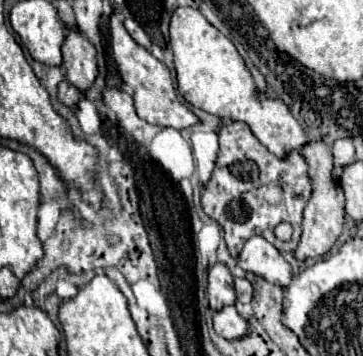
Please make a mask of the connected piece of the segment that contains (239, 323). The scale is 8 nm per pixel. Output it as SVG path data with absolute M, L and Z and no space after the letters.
M225 306L213 314L213 328L219 336L227 340L237 340L247 332L247 320L235 310L235 306Z

